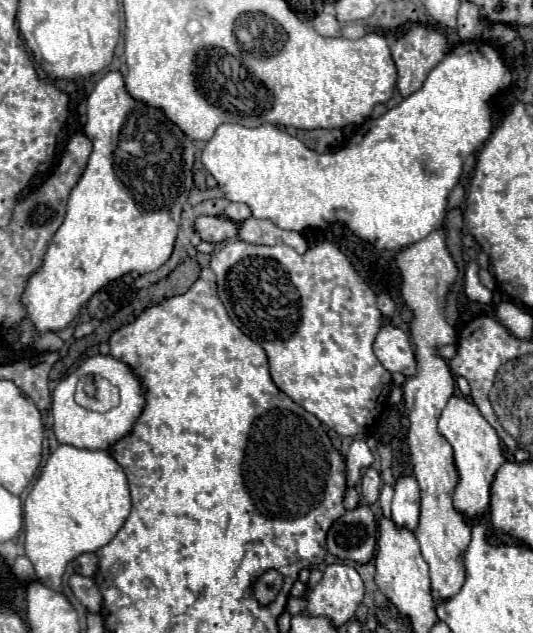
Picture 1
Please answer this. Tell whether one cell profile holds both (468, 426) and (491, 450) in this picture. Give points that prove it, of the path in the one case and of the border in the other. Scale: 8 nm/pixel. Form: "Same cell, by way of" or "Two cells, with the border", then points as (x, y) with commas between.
Same cell, by way of (484, 449)

